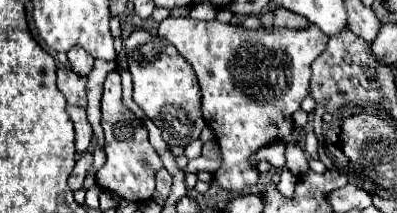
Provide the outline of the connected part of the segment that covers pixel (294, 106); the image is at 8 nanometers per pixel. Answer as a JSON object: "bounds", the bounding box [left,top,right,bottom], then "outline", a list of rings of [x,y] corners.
{"bounds":[157,17,327,191],"outline":[[[167,17],[159,23],[157,35],[167,39],[177,47],[177,51],[193,67],[199,87],[201,87],[201,109],[205,123],[215,131],[215,139],[221,147],[221,167],[213,173],[217,185],[227,191],[243,191],[251,185],[257,185],[261,173],[251,157],[257,149],[285,141],[293,133],[293,113],[301,107],[301,101],[309,95],[311,81],[311,63],[327,45],[327,35],[319,27],[311,25],[309,29],[289,31],[289,29],[247,29],[237,23],[213,21],[195,21],[191,17]]]}

